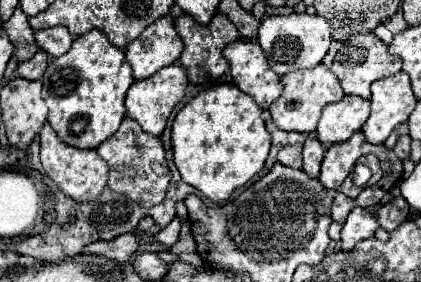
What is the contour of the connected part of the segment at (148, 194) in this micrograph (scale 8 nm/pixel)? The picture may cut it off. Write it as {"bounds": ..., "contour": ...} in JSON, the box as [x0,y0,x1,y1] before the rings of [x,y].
{"bounds":[96,118,170,206],"contour":[[[124,118],[118,132],[112,134],[108,140],[104,140],[96,152],[106,160],[106,164],[110,166],[110,180],[108,186],[118,192],[128,196],[134,202],[146,204],[146,206],[156,206],[160,204],[160,200],[164,200],[166,196],[166,188],[170,182],[170,172],[166,168],[166,160],[164,160],[164,148],[160,138],[156,136],[148,136],[144,134],[138,124],[132,118]]]}

